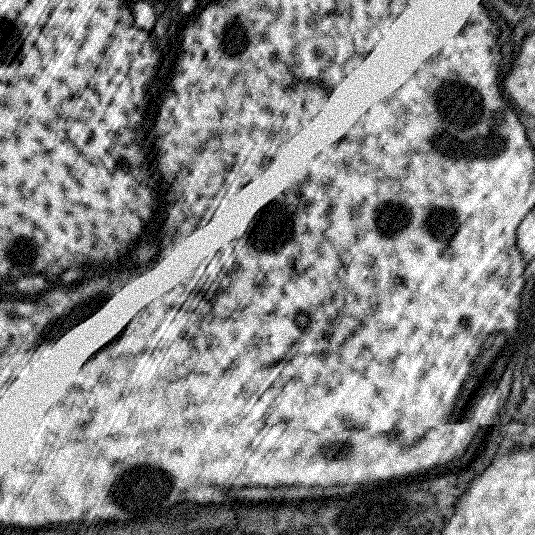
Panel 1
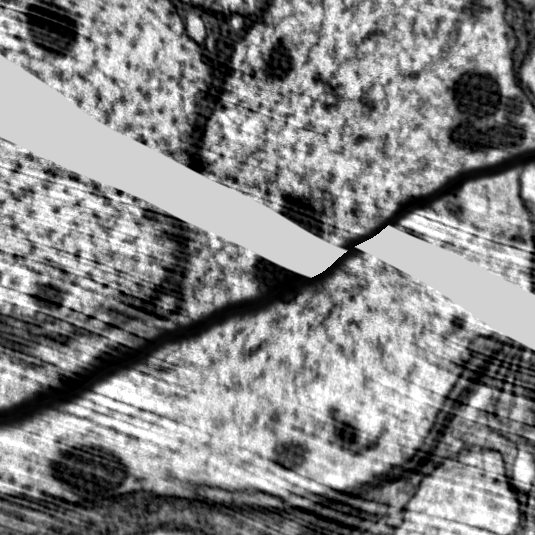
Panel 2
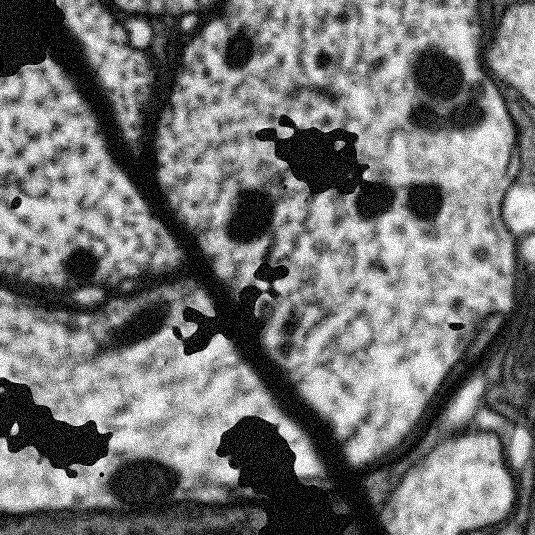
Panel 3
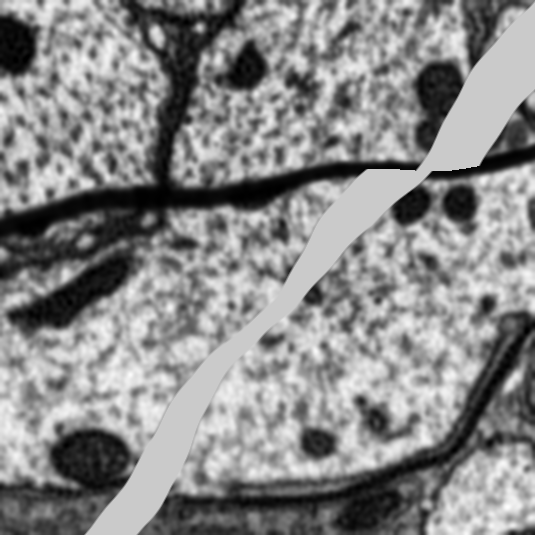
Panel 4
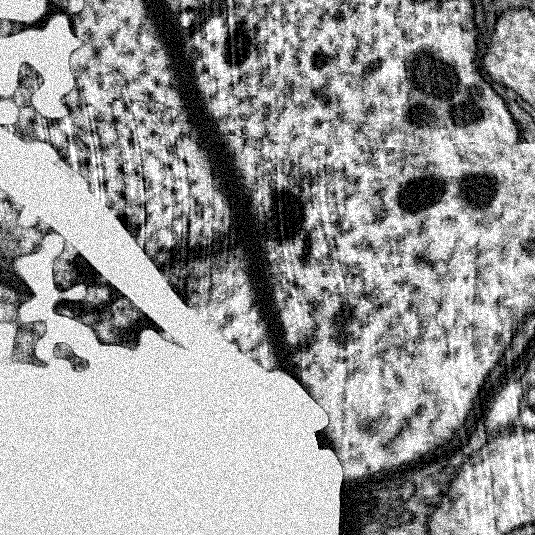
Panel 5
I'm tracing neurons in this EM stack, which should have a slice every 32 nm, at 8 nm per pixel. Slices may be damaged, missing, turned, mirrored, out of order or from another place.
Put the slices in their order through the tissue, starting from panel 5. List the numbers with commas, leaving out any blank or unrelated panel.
5, 3, 1, 2, 4

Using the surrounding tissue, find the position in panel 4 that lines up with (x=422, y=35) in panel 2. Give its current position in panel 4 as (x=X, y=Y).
(x=392, y=28)

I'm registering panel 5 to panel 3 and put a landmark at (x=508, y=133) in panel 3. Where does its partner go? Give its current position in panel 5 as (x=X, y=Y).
(x=511, y=130)

